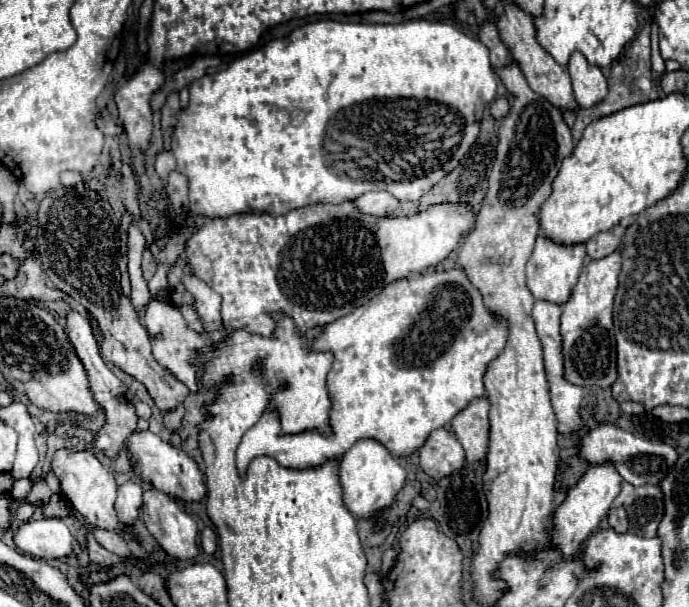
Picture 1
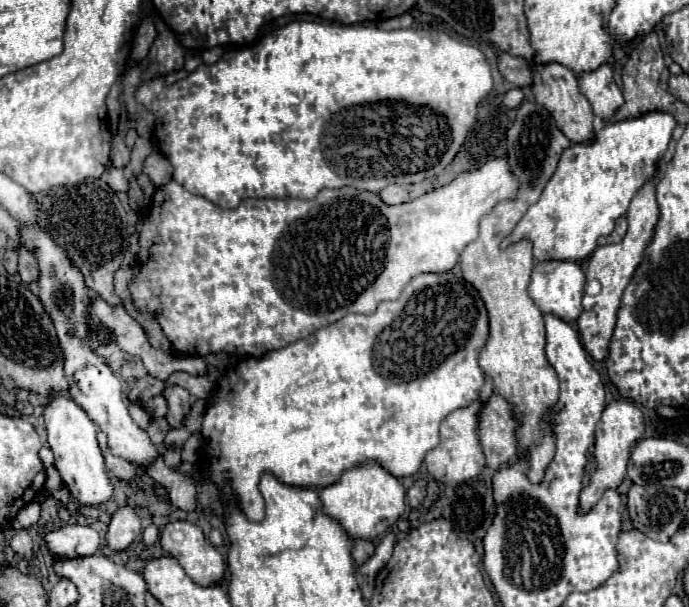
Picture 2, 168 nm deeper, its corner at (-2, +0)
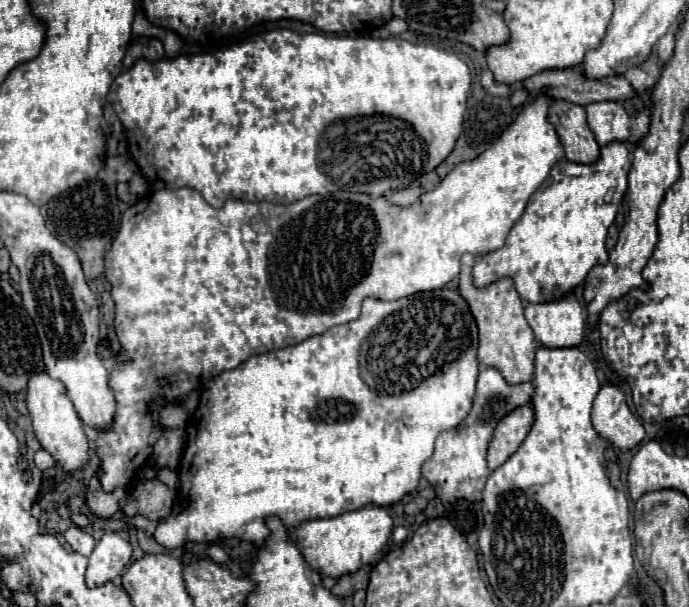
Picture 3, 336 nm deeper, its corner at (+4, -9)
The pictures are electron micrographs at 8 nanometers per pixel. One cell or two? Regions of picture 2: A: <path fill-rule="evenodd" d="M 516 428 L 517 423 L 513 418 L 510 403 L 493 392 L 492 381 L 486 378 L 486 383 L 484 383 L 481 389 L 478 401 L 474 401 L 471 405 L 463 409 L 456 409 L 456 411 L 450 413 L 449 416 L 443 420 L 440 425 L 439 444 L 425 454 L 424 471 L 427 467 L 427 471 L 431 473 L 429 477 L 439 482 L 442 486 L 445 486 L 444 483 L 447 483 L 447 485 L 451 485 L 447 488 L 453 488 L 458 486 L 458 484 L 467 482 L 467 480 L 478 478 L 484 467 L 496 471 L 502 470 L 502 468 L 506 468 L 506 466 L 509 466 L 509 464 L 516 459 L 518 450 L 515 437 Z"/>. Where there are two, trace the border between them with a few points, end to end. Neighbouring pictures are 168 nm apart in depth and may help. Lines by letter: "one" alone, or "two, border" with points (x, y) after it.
A: two, border (492, 391), (483, 402), (477, 416), (476, 436), (483, 455), (484, 466)

